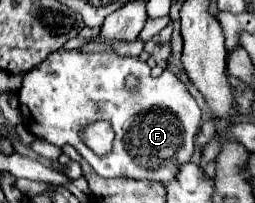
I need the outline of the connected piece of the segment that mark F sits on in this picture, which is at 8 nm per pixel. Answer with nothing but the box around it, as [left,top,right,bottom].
[17,50,201,184]

